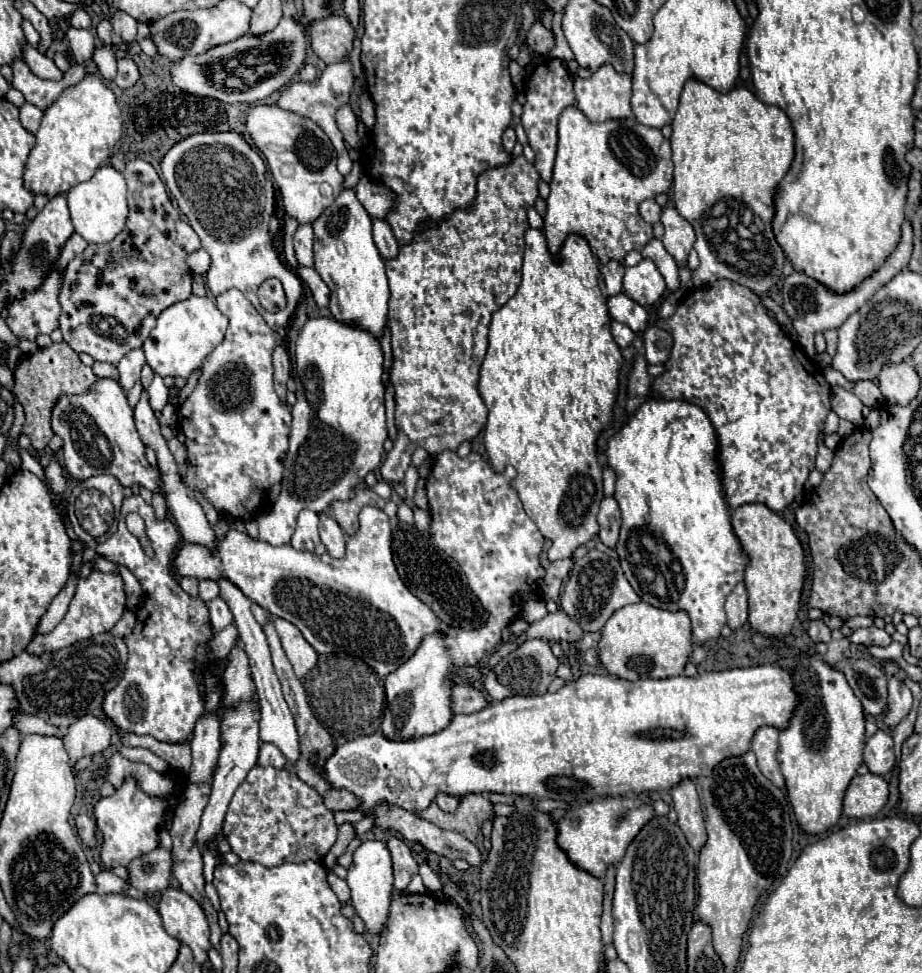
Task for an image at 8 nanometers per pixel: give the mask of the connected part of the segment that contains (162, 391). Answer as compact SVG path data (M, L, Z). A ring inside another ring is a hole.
M155 374L155 378L153 378L151 386L147 388L147 392L149 392L151 408L153 408L155 412L161 412L163 406L167 404L167 400L169 400L169 390L167 390L167 386L163 384L163 378L161 378L159 374Z

